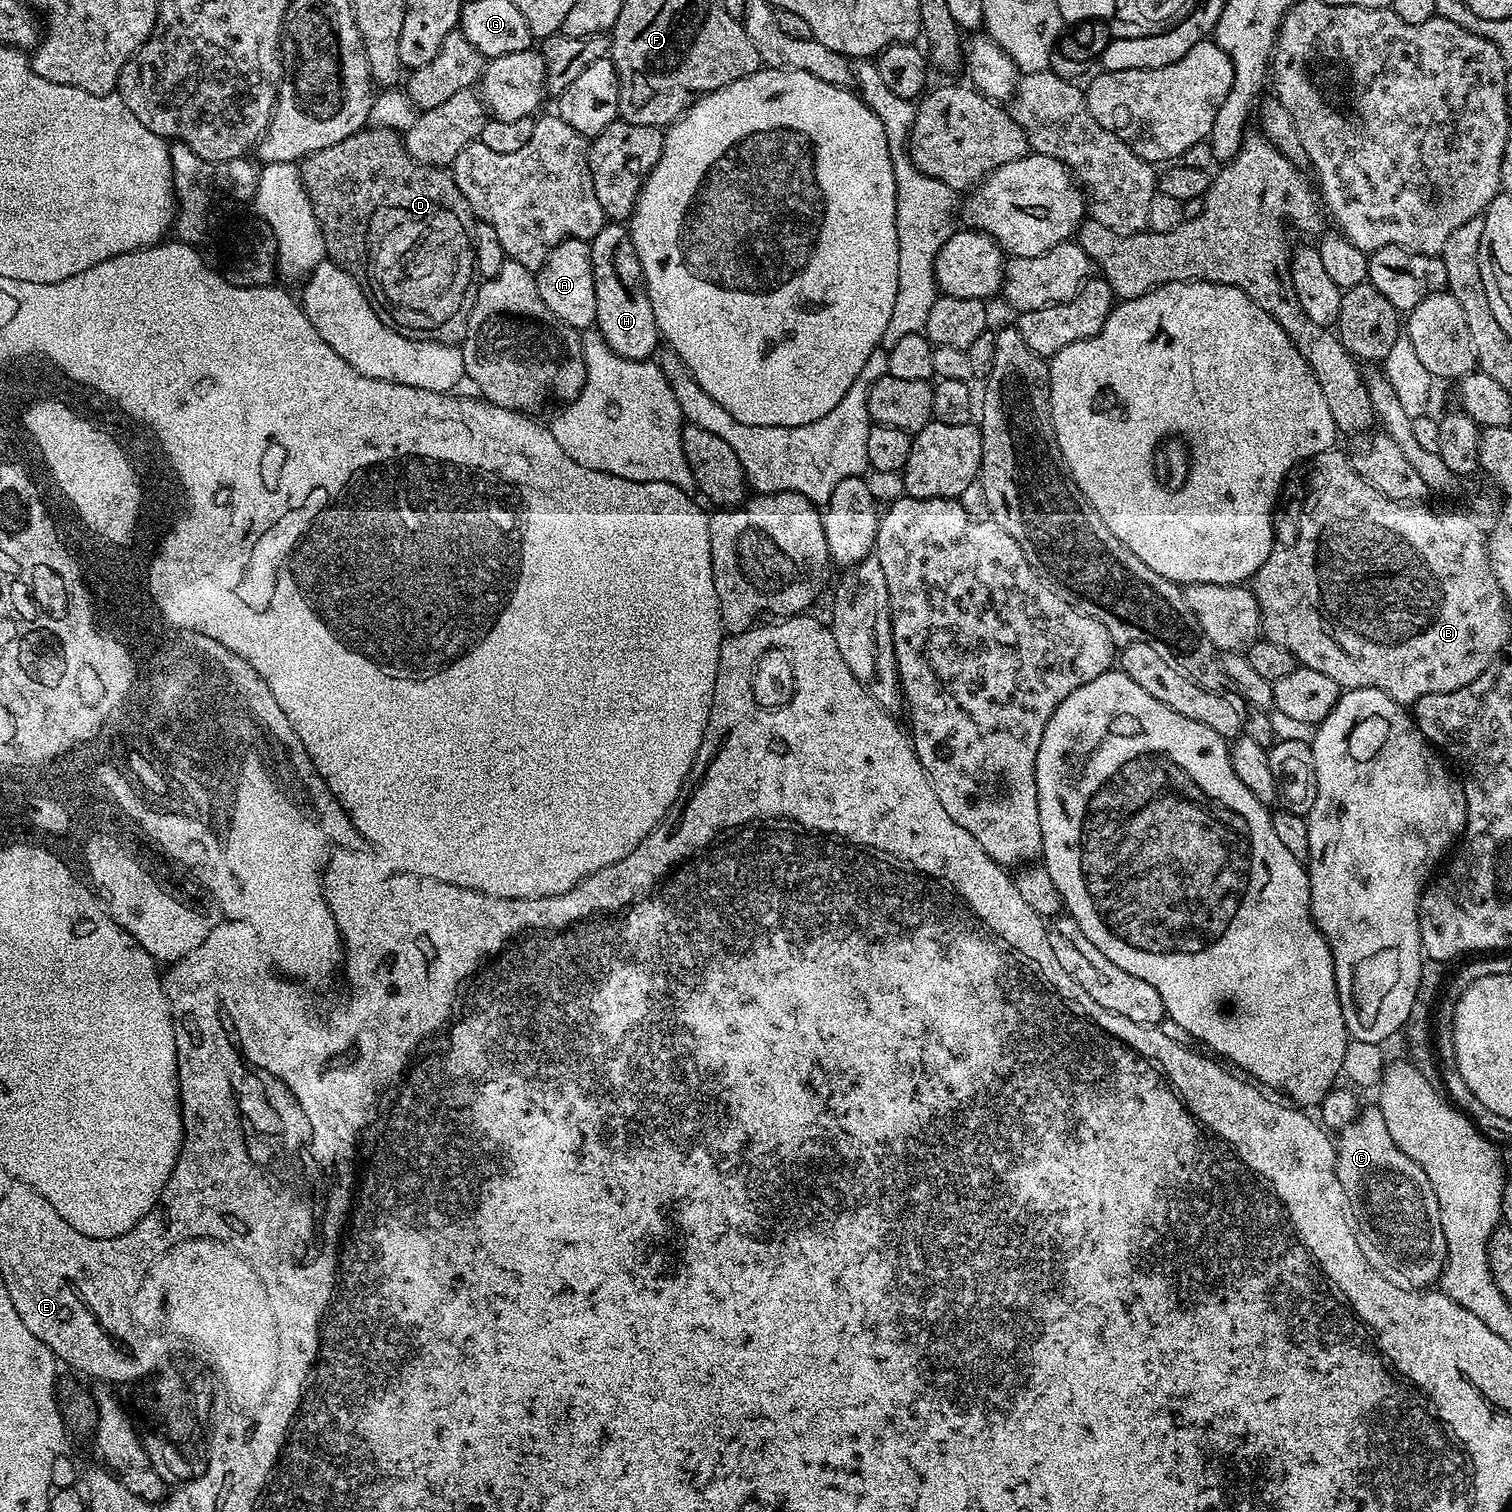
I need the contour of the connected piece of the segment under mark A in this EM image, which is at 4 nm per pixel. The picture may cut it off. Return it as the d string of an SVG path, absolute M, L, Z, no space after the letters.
M563 240L546 258L546 262L535 273L538 294L542 302L564 324L577 330L588 330L595 325L596 307L594 306L594 270L590 266L590 243L586 240Z

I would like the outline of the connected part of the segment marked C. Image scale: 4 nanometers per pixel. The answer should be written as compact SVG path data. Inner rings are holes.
M1379 1106L1361 1107L1353 1122L1345 1125L1339 1136L1334 1144L1336 1150L1334 1180L1335 1183L1340 1183L1340 1188L1348 1199L1358 1250L1362 1250L1373 1273L1394 1286L1409 1290L1424 1290L1435 1285L1444 1270L1448 1251L1446 1238L1442 1234L1438 1198L1434 1194L1434 1186L1430 1186L1430 1178L1426 1178L1418 1162L1414 1162L1406 1154L1402 1154L1402 1150L1398 1150L1394 1138L1390 1138L1390 1130L1386 1130L1386 1118L1382 1118Z

